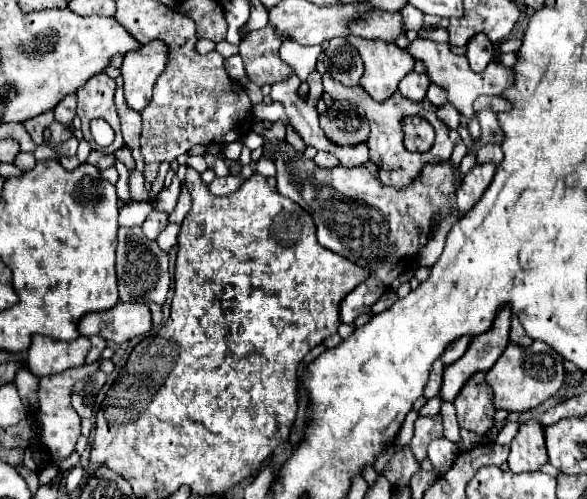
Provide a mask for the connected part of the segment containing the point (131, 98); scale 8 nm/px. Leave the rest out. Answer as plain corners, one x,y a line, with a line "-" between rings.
150,41
138,51
124,57
122,79
126,101
134,111
142,111
152,97
152,87
166,65
166,45
162,41

